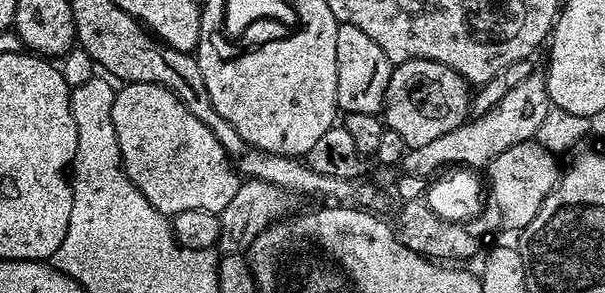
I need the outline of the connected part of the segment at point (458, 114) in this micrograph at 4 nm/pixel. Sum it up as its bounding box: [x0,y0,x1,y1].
[381,59,472,149]

